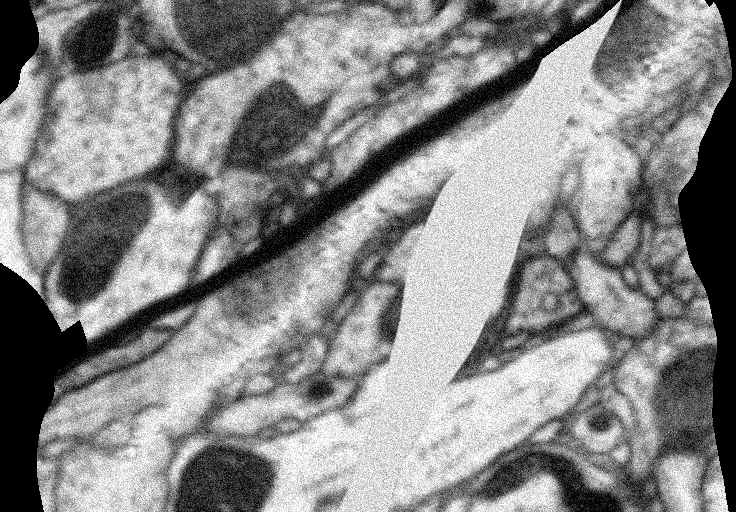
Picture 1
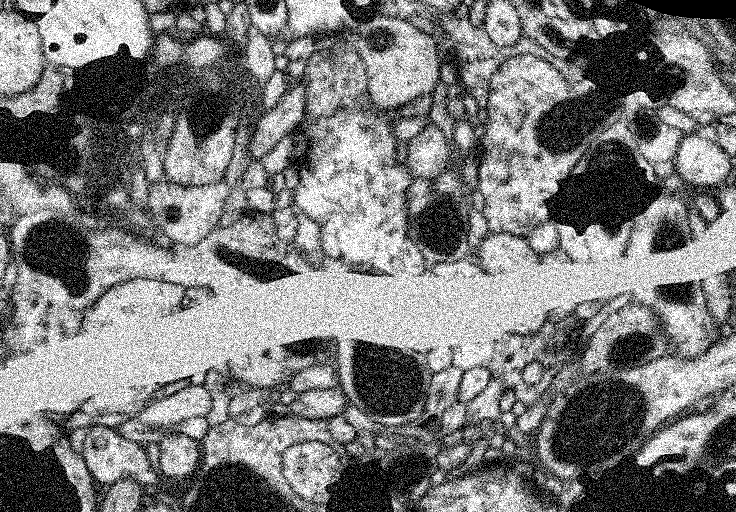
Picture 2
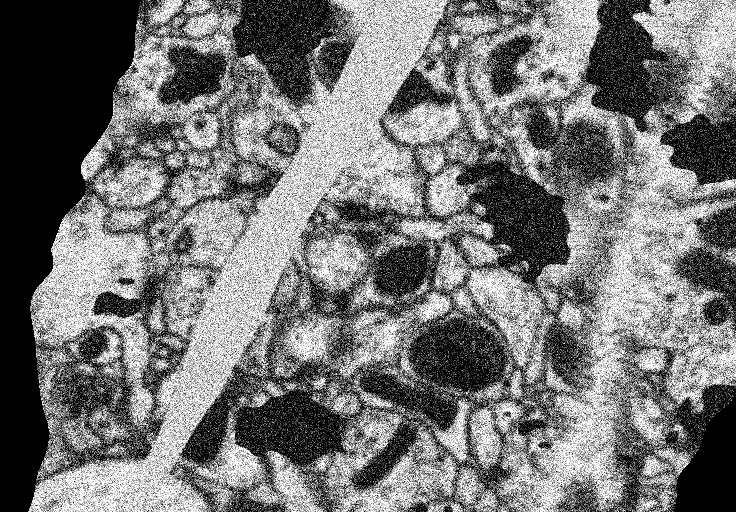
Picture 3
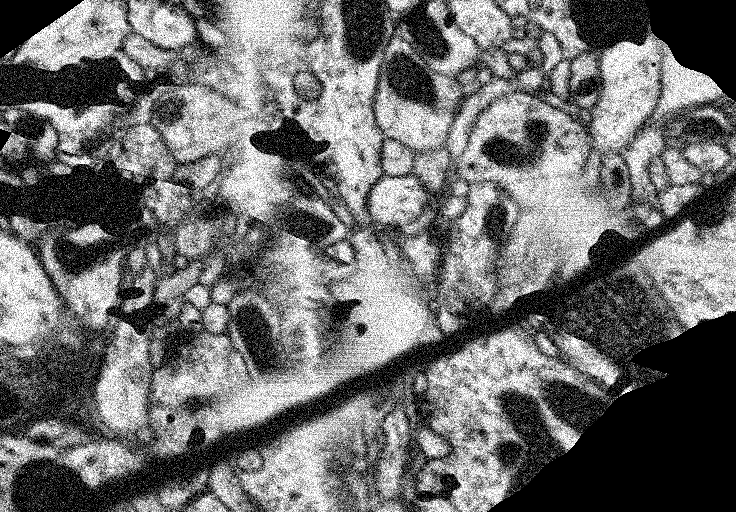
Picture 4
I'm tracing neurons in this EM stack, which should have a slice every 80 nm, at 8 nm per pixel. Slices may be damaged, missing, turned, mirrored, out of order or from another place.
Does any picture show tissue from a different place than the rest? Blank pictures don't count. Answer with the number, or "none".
1

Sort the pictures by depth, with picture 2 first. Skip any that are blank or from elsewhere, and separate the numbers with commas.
2, 3, 4

